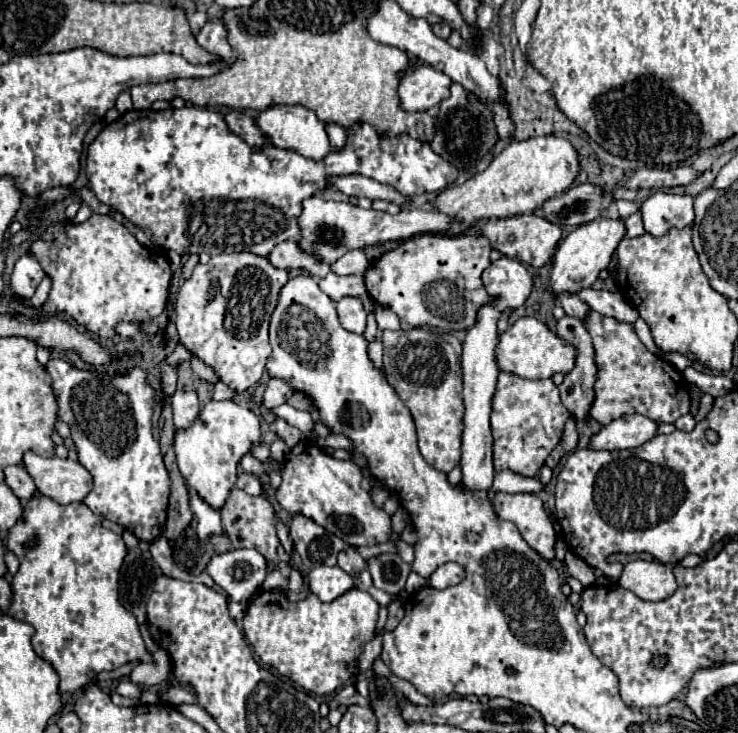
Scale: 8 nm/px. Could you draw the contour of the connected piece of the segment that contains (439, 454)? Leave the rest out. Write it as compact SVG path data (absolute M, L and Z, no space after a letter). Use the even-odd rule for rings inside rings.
M424 328L384 330L382 344L384 374L390 386L396 386L398 380L398 388L394 390L412 412L412 418L416 422L420 454L428 464L448 474L460 462L462 456L462 344L452 334L436 334ZM406 378L422 378L422 382Z

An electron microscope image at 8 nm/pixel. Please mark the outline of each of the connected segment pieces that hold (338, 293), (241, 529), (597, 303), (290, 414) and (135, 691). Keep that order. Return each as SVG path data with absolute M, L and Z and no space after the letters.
M330 272L326 278L320 280L320 288L334 302L338 302L338 300L342 300L346 296L360 298L360 296L366 294L366 286L364 286L364 278L362 276L338 276L334 272Z
M234 486L230 490L230 496L228 496L228 500L226 500L226 504L222 506L220 512L222 512L224 532L232 540L234 548L254 548L270 562L288 560L288 554L284 552L284 548L278 542L278 536L276 536L274 508L264 496L250 496L250 494L246 494L246 492L242 492L240 488Z
M582 288L578 292L578 298L590 306L590 310L596 310L604 316L614 316L620 322L634 322L638 318L636 308L624 300L622 294L612 294L608 290L594 290L594 288Z
M287 403L274 408L272 411L278 418L284 418L288 424L300 428L306 436L310 436L310 432L312 432L312 416L310 416L310 412L296 410Z
M121 681L116 687L116 693L124 697L140 698L142 689L131 681Z

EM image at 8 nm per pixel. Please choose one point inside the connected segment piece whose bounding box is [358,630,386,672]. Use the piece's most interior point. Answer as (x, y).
(372, 649)

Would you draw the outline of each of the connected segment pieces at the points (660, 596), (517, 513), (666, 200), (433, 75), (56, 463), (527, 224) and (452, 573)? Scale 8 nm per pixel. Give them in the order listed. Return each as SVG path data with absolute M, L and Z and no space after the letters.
M630 560L624 566L618 584L626 590L632 590L638 598L650 602L666 600L676 592L672 568L656 560Z
M496 494L494 510L500 518L518 526L522 538L546 560L554 558L556 532L548 512L536 494Z
M656 192L642 204L644 228L652 236L662 236L668 228L684 228L694 222L692 196L678 196L668 192Z
M418 64L400 80L402 108L408 112L430 110L448 98L450 84L452 80L444 72L430 68L430 64Z
M26 452L22 466L34 480L36 490L56 504L80 502L92 490L92 476L88 470L70 458L44 458L36 452Z
M522 214L522 216L512 216L506 220L488 220L482 226L482 234L490 240L492 248L502 252L508 258L516 258L528 266L542 268L552 262L552 254L556 250L556 244L562 240L562 230L544 218L538 218L534 214Z
M444 564L438 570L434 570L434 574L428 578L428 586L436 588L436 590L444 590L450 588L454 584L460 584L464 578L464 568L458 564Z

